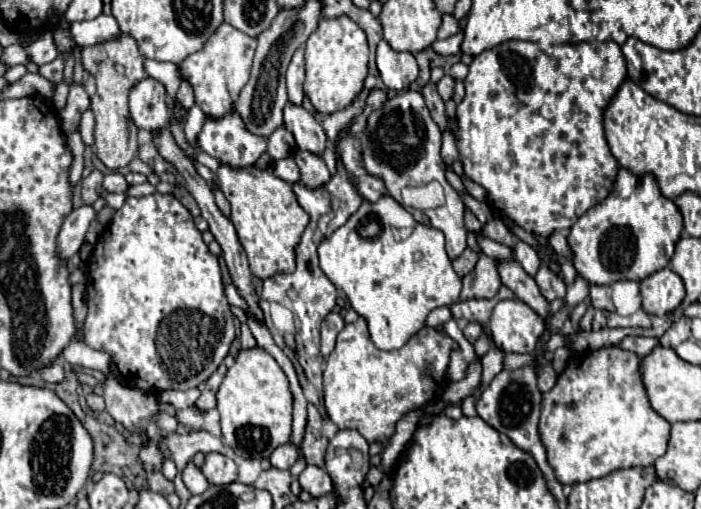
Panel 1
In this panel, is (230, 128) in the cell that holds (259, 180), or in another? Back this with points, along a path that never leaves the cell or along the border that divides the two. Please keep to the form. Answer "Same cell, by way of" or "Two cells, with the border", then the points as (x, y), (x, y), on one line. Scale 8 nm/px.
Two cells, with the border (223, 164), (229, 165), (230, 167), (236, 169), (243, 169), (244, 167), (255, 166)

